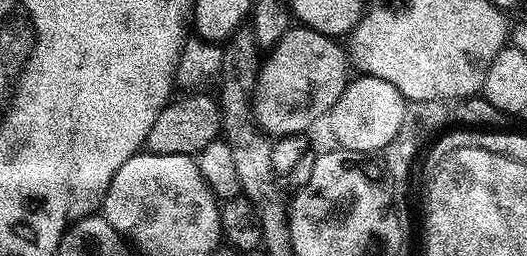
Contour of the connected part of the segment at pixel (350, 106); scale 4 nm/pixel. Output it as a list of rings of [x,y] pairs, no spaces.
[[[359,74],[346,84],[344,93],[330,107],[328,122],[330,131],[339,148],[363,153],[382,153],[386,146],[400,130],[404,122],[404,113],[408,100],[396,89],[396,85],[388,85],[388,81],[380,81],[380,77]]]

